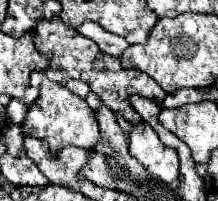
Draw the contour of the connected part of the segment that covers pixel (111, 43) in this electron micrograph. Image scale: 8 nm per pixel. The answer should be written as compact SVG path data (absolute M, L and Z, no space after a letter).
M85 22L83 26L77 28L77 32L81 32L87 38L91 38L109 56L117 56L119 58L129 46L129 42L125 42L125 38L105 32L97 22Z

